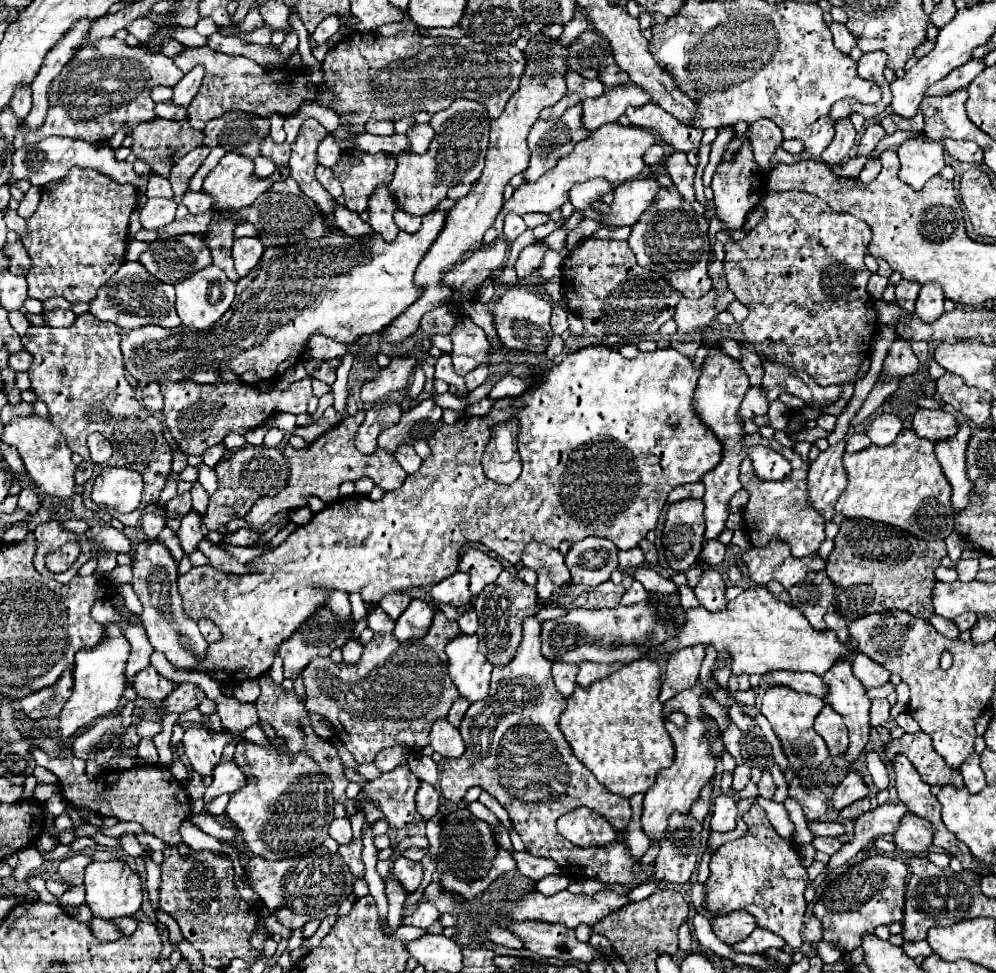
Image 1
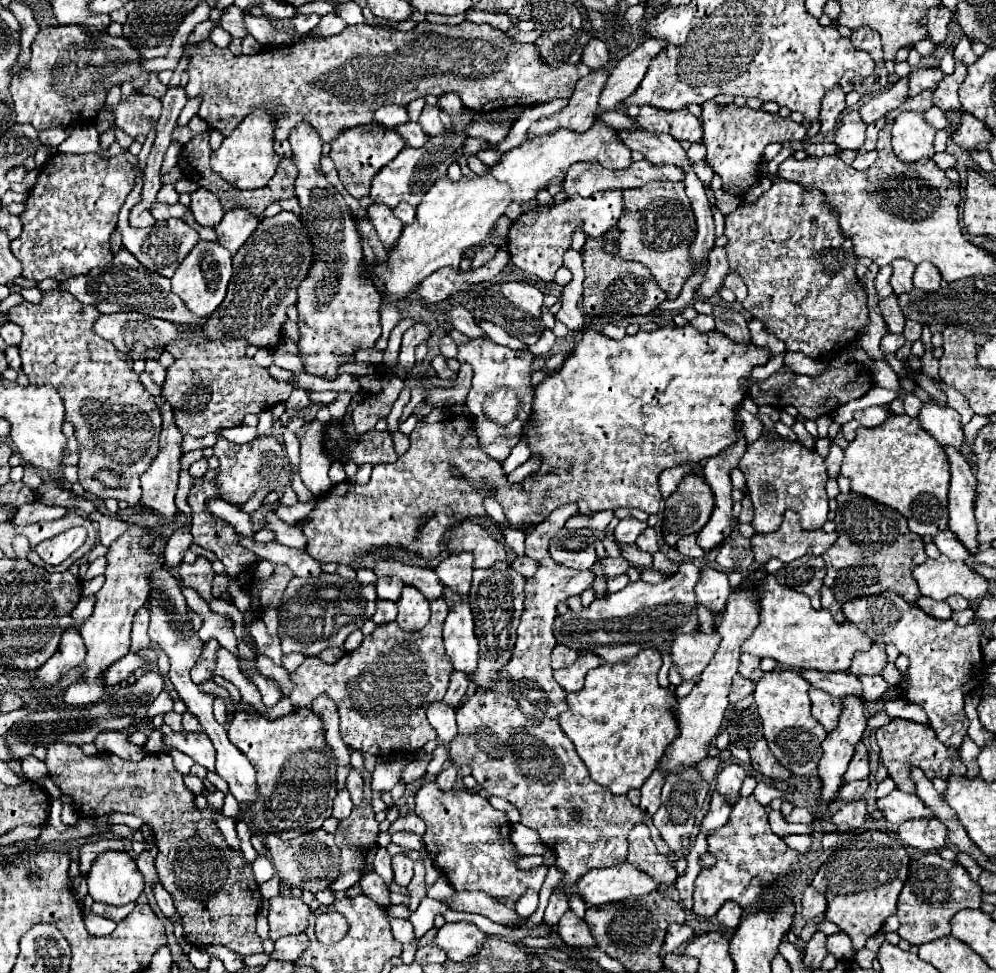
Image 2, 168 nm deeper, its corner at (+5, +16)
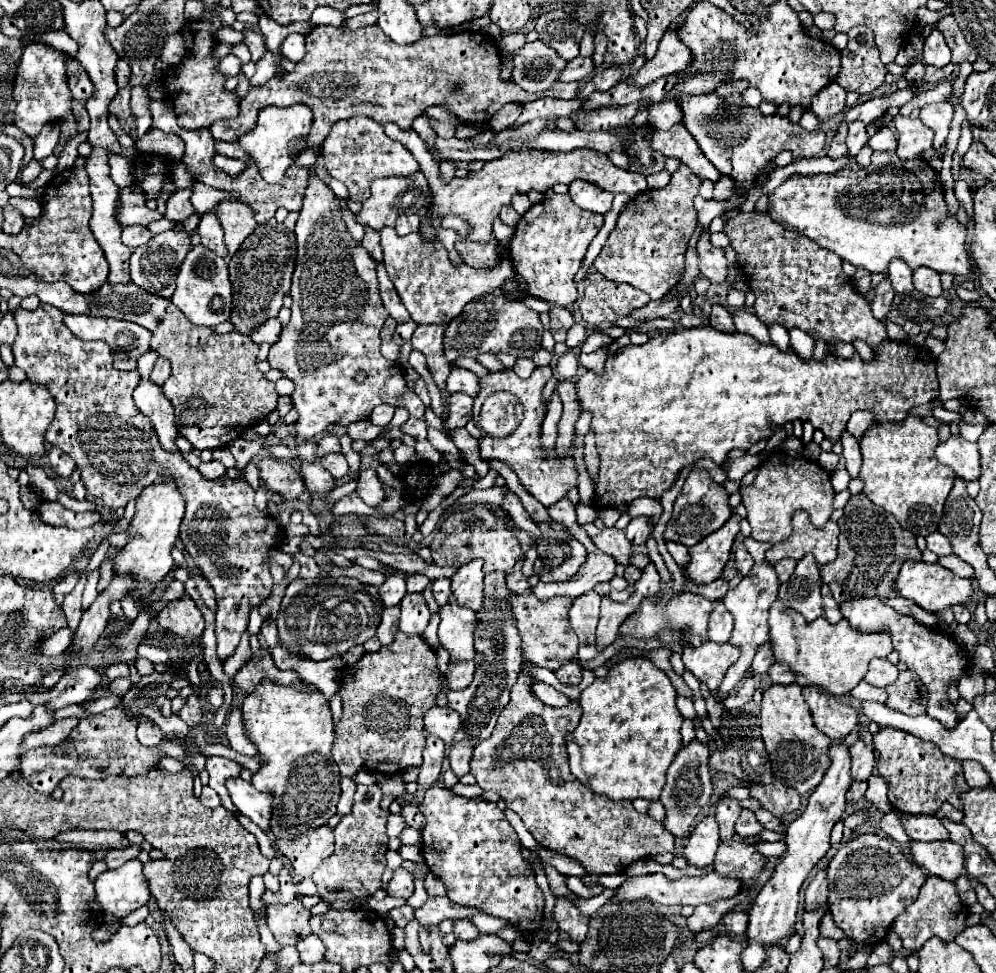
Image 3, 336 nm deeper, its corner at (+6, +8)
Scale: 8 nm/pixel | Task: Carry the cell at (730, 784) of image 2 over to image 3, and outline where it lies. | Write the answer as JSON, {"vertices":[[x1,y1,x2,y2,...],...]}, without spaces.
{"vertices":[[721,798,719,804,717,804,717,822,719,822,719,834,721,834,721,840,727,842,733,838,733,824,735,820,739,818,739,802,737,800,731,800,731,798]]}

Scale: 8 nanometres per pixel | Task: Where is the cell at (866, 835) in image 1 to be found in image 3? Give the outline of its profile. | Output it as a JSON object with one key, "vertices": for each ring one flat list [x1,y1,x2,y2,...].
{"vertices":[[899,814,901,822,905,826,905,832,919,842,935,842,935,840,949,840,949,832,945,832,945,826,935,816,913,816,913,814]]}

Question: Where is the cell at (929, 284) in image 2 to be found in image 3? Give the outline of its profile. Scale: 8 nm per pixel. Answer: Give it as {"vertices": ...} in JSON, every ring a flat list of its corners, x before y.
{"vertices":[[917,268,913,272,913,286,927,296,941,296,941,292,943,292,941,282,939,282,939,274,929,268]]}

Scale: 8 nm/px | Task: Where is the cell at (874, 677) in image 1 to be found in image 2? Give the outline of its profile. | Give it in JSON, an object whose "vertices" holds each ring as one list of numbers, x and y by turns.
{"vertices":[[872,644,868,652,856,652,850,672,856,676,862,674,880,674,886,666,886,652,882,644]]}

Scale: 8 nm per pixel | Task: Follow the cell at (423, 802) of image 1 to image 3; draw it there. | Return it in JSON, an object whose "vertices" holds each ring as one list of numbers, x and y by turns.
{"vertices":[[429,788,425,792,423,802,419,804,419,812,427,818,425,828,421,830,421,846,423,846,423,858,429,870,443,880,447,886,447,896,461,906,477,908,489,916,501,918,521,930,525,936,535,934,543,924,543,906,545,898,535,882,535,874,529,872,523,856,521,856,521,844,507,822,505,814,497,808,497,804,487,802,485,798,463,798,453,794,447,788]]}

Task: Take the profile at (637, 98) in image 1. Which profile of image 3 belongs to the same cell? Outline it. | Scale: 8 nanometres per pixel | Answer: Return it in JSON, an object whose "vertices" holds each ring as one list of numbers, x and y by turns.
{"vertices":[[669,28,659,44,655,58,649,60,647,64,643,64,643,68,635,74,633,82,639,86,651,84,653,80,657,80,661,76,685,70,691,62,693,62,693,54,677,36,677,28]]}

